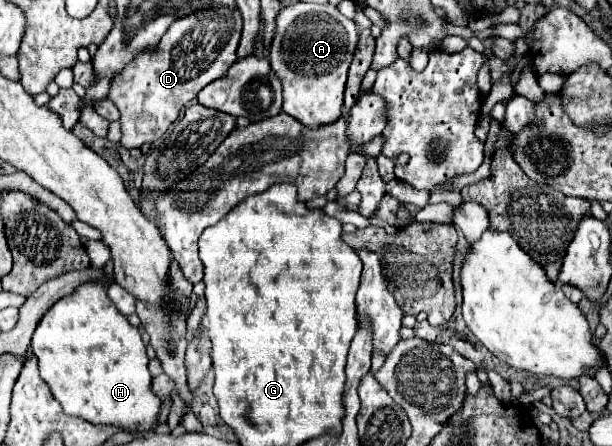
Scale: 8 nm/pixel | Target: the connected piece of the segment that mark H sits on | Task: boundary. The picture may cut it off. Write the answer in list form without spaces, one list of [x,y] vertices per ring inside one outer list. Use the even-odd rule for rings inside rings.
[[[100,278],[98,282],[84,282],[84,286],[78,286],[74,294],[58,300],[58,304],[40,318],[32,336],[32,350],[40,360],[40,378],[48,382],[54,398],[70,416],[84,418],[92,424],[114,424],[122,430],[152,430],[160,412],[160,400],[150,390],[152,376],[148,372],[146,346],[138,328],[118,312],[106,290],[104,280]]]

